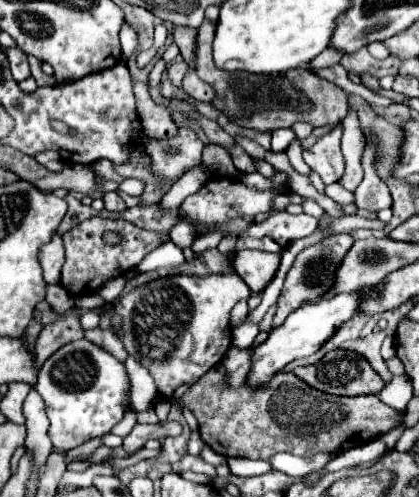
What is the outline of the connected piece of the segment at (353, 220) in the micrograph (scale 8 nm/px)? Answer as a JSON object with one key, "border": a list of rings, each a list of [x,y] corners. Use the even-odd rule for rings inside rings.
{"border":[[[343,216],[343,218],[331,218],[329,220],[329,234],[333,232],[351,232],[355,228],[379,228],[383,230],[383,222],[379,220],[367,220],[361,216]]]}

